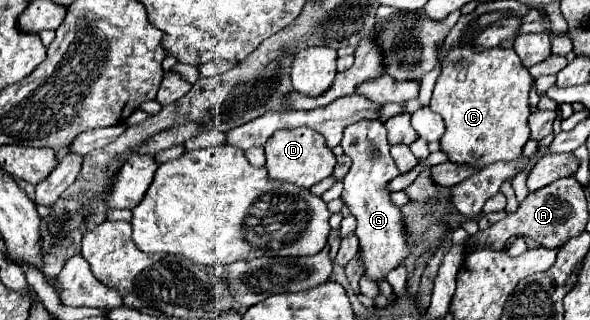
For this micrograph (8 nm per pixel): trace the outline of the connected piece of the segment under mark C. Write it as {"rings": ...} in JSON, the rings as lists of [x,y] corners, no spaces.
{"rings":[[[458,46],[446,52],[442,58],[442,74],[428,106],[432,112],[440,114],[446,124],[446,132],[440,138],[440,150],[450,162],[468,164],[472,168],[520,158],[522,148],[530,138],[530,88],[532,76],[522,68],[514,50],[492,48],[476,54],[466,46]]]}

